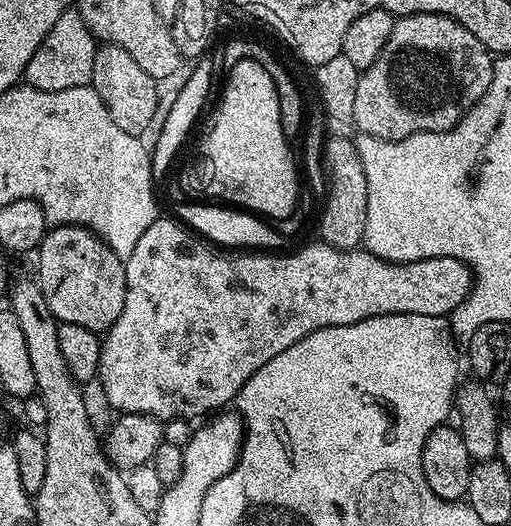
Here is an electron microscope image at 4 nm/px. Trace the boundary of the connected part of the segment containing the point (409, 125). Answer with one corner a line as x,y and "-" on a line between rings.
450,16
400,17
383,54
358,78
353,120
356,131
380,140
402,140
420,132
450,132
491,86
493,61
483,42

